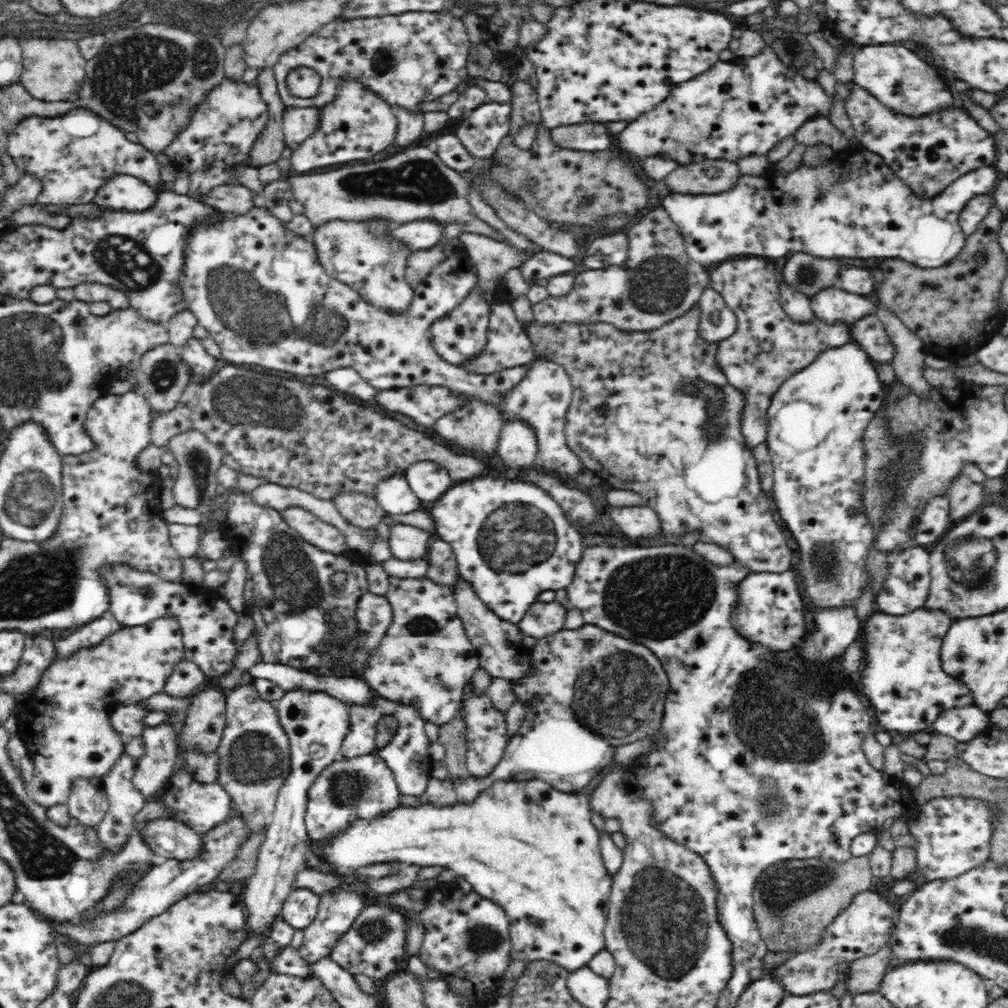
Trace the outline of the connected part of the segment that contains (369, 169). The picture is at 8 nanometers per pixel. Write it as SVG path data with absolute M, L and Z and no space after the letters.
M426 146L408 147L408 150L396 151L390 158L372 164L358 164L354 160L332 172L301 174L287 177L287 180L292 185L294 199L304 205L304 216L313 230L334 220L382 220L394 225L436 221L444 227L460 224L466 232L502 240L498 229L491 228L487 222L472 214L473 207L468 202L468 179L464 180L460 171L446 166L440 156Z

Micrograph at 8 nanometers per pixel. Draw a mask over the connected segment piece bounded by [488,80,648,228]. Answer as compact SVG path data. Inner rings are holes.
M517 80L509 86L512 113L509 135L502 138L494 156L492 166L490 166L489 178L498 187L503 188L505 194L510 194L510 184L512 184L512 194L518 198L518 203L528 209L528 211L540 216L550 224L572 225L579 228L598 228L603 224L603 219L614 217L624 213L626 217L633 217L639 210L644 209L648 204L648 188L644 182L638 178L634 168L620 160L612 158L616 154L612 152L580 152L576 149L566 149L557 146L550 139L549 130L546 128L536 128L536 138L531 150L521 150L512 140L512 136L518 134L522 127L530 124L540 124L541 110L537 100L537 90L530 86L528 81ZM583 199L590 199L588 205L581 204Z

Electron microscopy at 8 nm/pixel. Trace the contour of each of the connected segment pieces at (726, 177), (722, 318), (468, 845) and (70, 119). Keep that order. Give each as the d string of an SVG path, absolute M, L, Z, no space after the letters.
M724 159L679 165L668 176L666 186L678 194L718 194L734 188L740 178L740 169Z
M710 286L706 287L700 295L698 304L700 338L706 342L717 343L735 331L737 317L719 292Z
M498 779L494 780L492 784L490 784L490 787L484 789L479 795L478 798L474 799L474 802L471 802L471 804L466 803L460 803L457 802L456 804L452 804L452 806L434 806L432 803L426 803L421 804L416 807L410 807L410 806L400 806L398 808L398 812L394 812L394 816L386 816L386 820L378 820L378 824L370 824L370 828L354 828L354 832L350 832L349 828L346 828L346 836L342 836L342 840L338 840L338 844L334 844L334 848L330 848L330 856L334 856L334 860L323 860L323 846L325 844L322 844L322 848L318 848L318 852L314 852L314 848L310 848L310 839L308 839L308 842L306 844L306 852L309 851L310 853L315 854L319 857L319 860L323 862L326 866L329 866L329 869L326 868L320 868L316 866L316 870L322 870L325 872L336 872L338 874L345 875L352 875L357 868L362 868L362 866L366 865L372 865L375 863L386 863L386 862L402 862L408 863L409 865L418 865L421 867L429 867L434 865L440 865L444 867L445 869L454 870L456 872L457 876L462 876L464 880L467 880L472 885L472 890L476 891L480 896L486 897L487 899L493 900L496 904L499 904L506 913L507 919L509 920L509 933L510 933L510 940L511 940L511 947L509 956L510 959L513 960L525 960L525 961L537 961L537 960L549 960L554 961L554 963L558 965L562 965L568 972L573 971L574 969L577 969L578 967L583 967L584 965L588 965L590 962L590 959L602 948L604 948L605 944L605 934L603 933L603 928L606 924L607 919L607 912L609 911L609 896L611 891L611 884L612 884L612 876L610 874L607 874L607 870L605 867L605 864L603 863L603 858L600 852L601 848L601 837L599 836L599 831L595 826L592 826L592 816L594 810L592 810L592 805L589 801L589 796L578 794L578 793L567 793L558 791L558 789L554 789L552 785L546 783L546 781L540 780L540 779L530 779L523 781L522 779Z
M84 107L56 118L26 118L7 137L7 156L23 173L33 174L41 180L42 190L36 203L49 209L63 204L92 203L98 190L117 175L135 176L148 186L165 184L160 179L160 164L156 162L156 156L152 152L142 144L130 142L124 132L116 130L116 126Z

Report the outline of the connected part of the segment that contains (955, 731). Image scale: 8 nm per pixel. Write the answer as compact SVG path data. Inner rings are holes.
M975 704L952 708L942 712L937 720L934 720L930 731L954 737L959 743L968 742L980 736L989 723L989 711L978 708Z

